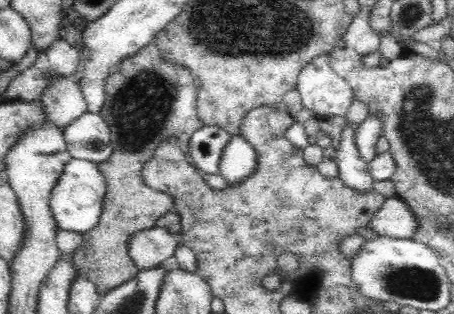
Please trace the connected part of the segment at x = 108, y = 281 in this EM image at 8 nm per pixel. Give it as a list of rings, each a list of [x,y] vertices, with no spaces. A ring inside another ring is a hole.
[[[154,41],[138,50],[134,57],[122,61],[120,69],[105,81],[105,100],[99,114],[108,124],[113,152],[106,161],[97,164],[97,168],[105,179],[106,194],[102,199],[102,215],[100,215],[98,225],[83,234],[83,242],[73,254],[74,272],[90,278],[101,295],[134,279],[139,273],[134,262],[130,260],[127,250],[130,237],[136,232],[155,227],[160,217],[163,217],[168,211],[174,211],[174,201],[170,195],[156,192],[147,186],[142,181],[141,169],[143,163],[150,159],[158,144],[169,135],[178,138],[179,146],[189,158],[190,136],[203,126],[202,120],[197,116],[196,100],[193,73],[187,67],[166,61]]]

